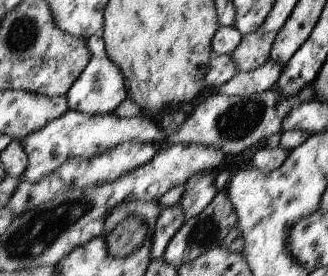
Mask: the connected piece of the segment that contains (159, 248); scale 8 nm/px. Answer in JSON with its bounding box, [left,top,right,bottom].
[150,203,187,260]

